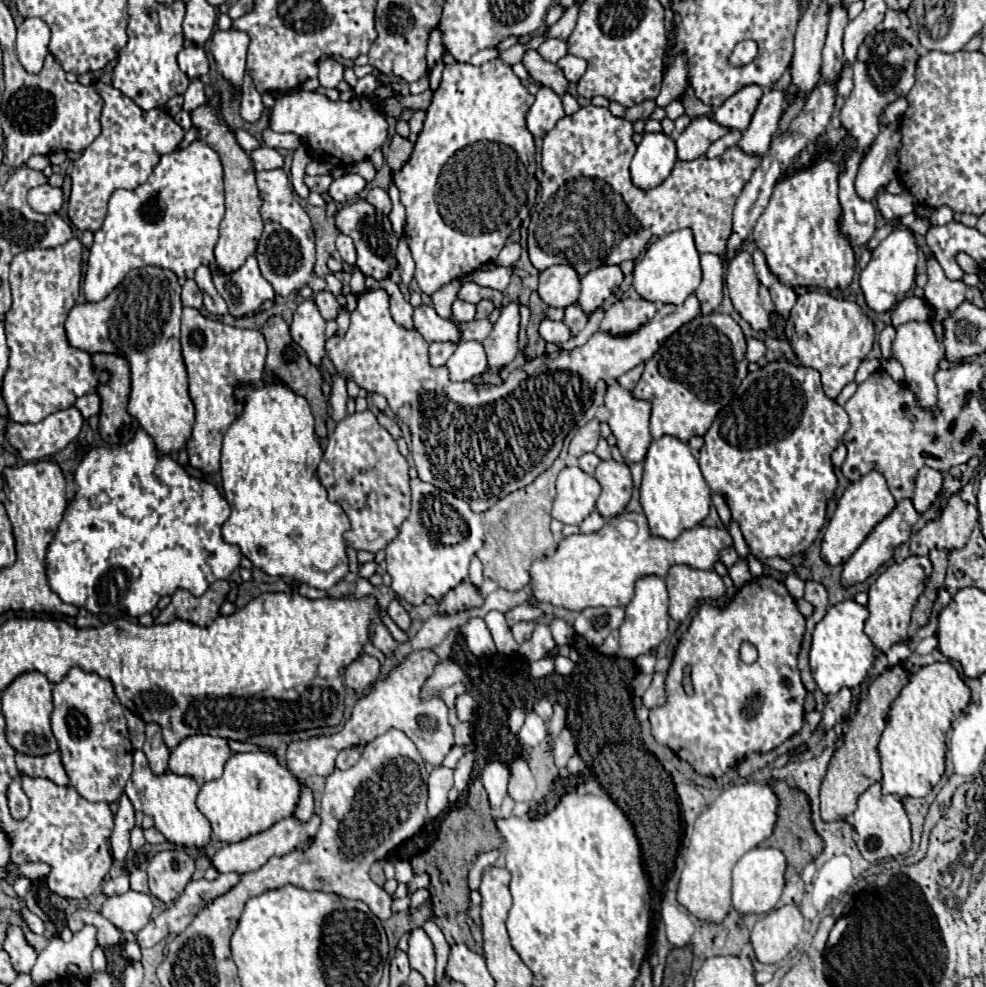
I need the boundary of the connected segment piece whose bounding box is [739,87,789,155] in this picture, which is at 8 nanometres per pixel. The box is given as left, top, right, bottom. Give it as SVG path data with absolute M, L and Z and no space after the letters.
M765 89L757 111L751 119L751 125L747 127L747 131L743 131L743 137L739 141L739 147L745 153L753 153L753 155L765 155L769 151L769 143L775 135L775 131L779 129L779 121L781 115L785 111L787 105L787 93L781 89Z

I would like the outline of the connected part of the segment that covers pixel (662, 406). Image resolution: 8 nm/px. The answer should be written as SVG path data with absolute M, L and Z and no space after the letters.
M699 315L677 329L645 363L645 371L633 389L635 397L653 405L653 439L671 435L687 443L693 435L705 435L719 409L729 403L739 383L747 377L747 365L745 335L729 315Z

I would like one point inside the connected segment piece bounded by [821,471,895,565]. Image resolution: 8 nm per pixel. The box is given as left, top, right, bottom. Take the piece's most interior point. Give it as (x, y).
(864, 503)

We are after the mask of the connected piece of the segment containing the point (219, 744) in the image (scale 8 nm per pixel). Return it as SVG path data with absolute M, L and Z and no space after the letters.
M193 735L171 751L169 771L189 775L197 783L221 777L225 761L233 755L229 741L211 735Z

